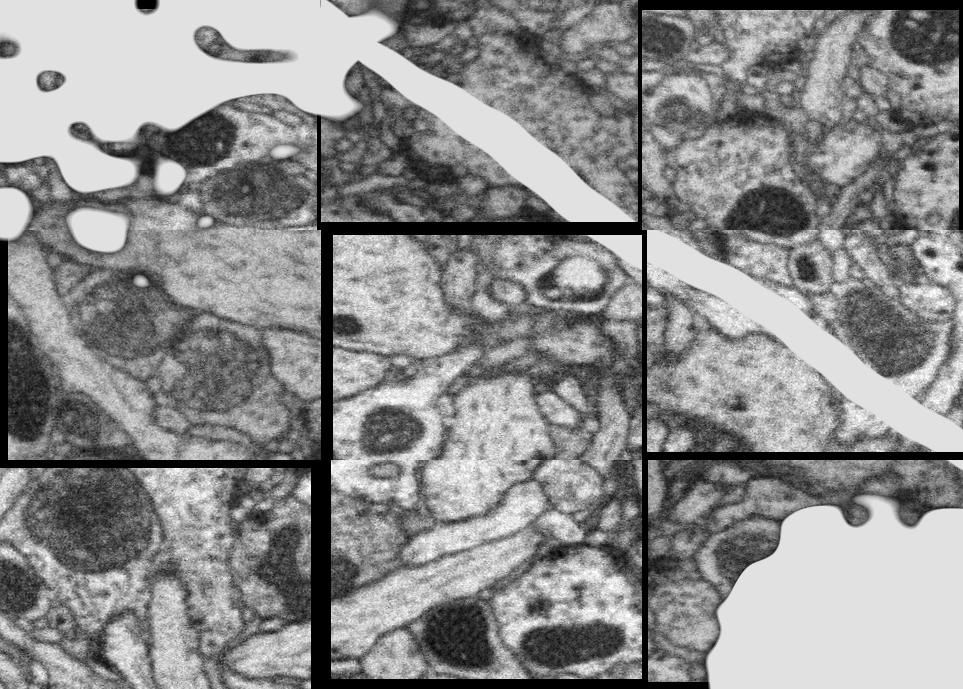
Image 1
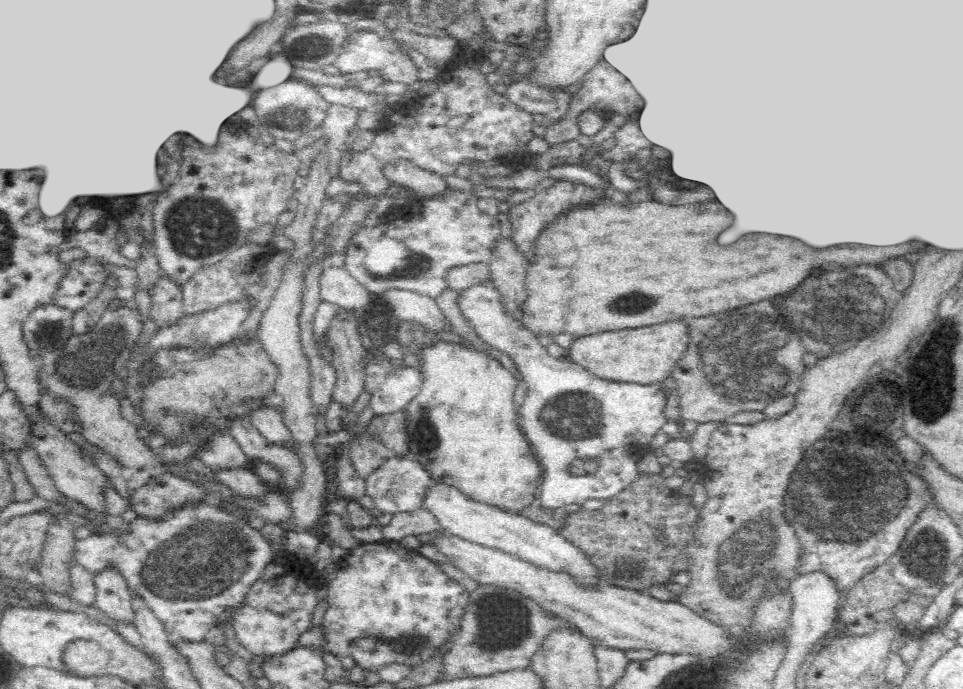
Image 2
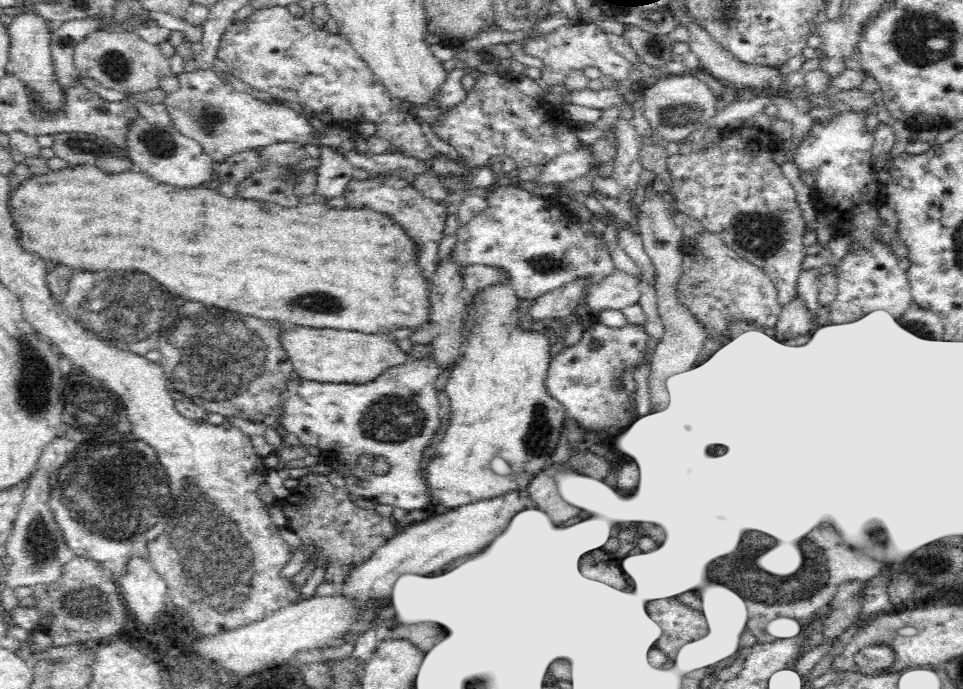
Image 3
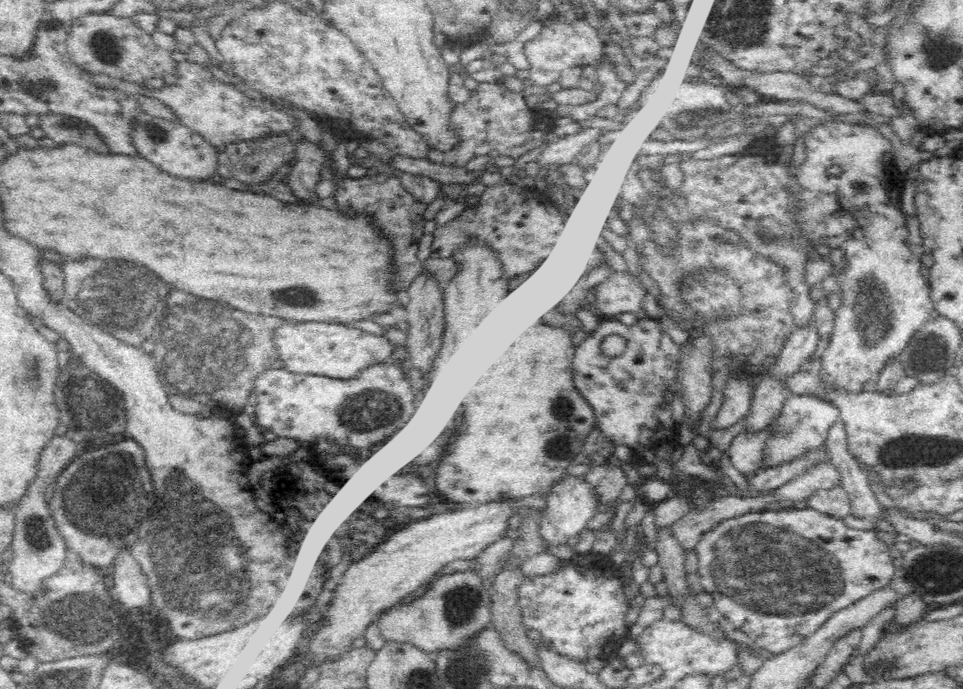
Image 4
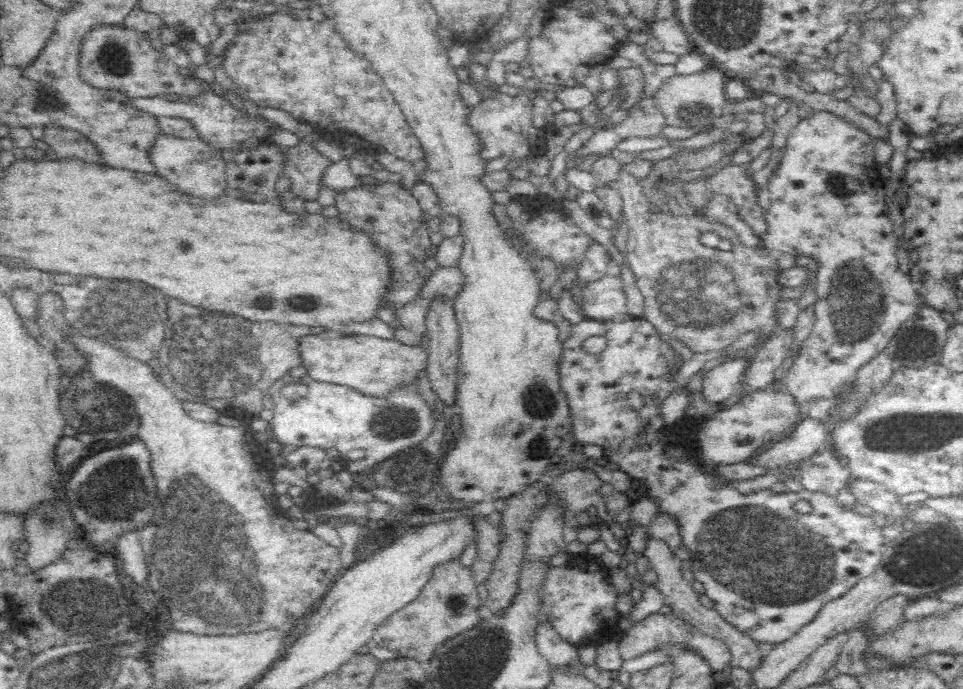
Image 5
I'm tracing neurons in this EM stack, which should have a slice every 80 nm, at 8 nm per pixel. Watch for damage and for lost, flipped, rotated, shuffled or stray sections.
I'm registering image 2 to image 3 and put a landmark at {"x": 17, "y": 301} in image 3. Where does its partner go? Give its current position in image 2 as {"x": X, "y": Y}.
{"x": 945, "y": 301}

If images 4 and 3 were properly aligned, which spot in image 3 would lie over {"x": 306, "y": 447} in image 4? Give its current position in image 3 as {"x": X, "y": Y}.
{"x": 330, "y": 457}

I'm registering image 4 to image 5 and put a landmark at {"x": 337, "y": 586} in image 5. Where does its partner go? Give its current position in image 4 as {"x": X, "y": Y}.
{"x": 340, "y": 582}

